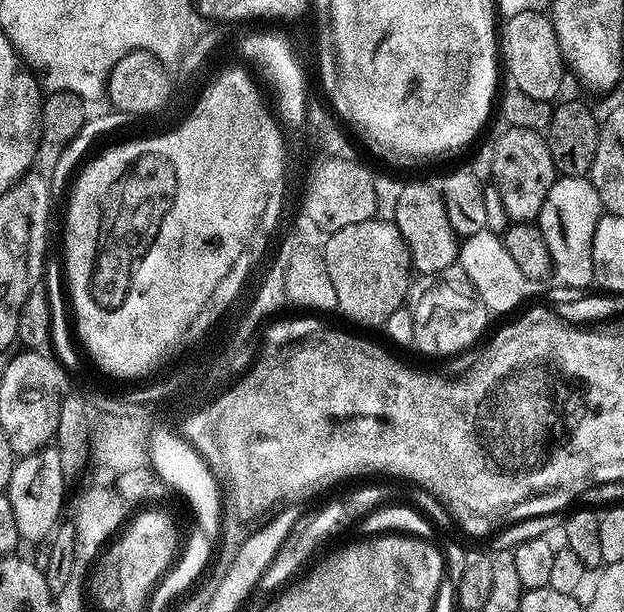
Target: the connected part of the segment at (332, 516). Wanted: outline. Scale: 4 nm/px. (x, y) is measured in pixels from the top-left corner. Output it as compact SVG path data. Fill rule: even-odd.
M366 486L358 492L352 493L348 498L348 503L340 500L332 502L314 514L305 513L295 522L294 528L290 530L290 535L282 542L282 547L275 553L274 560L266 568L263 573L262 580L259 581L257 589L263 593L279 591L285 587L292 579L290 579L315 552L318 545L332 534L344 531L352 522L353 514L357 517L364 517L371 512L373 506L377 503L376 497L380 494L379 490Z

